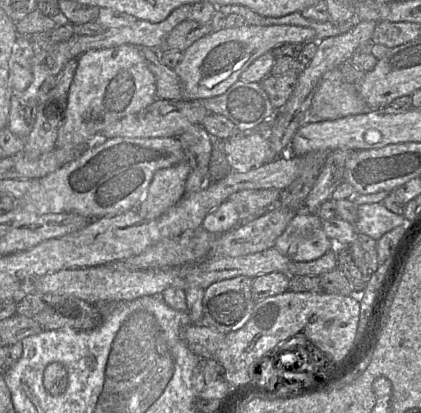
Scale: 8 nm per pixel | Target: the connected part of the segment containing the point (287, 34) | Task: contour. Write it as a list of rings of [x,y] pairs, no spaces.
[[[244,24],[211,32],[189,46],[173,68],[180,79],[183,99],[194,101],[224,94],[240,79],[241,73],[262,54],[286,43],[316,41],[313,29],[294,25],[258,26]]]

